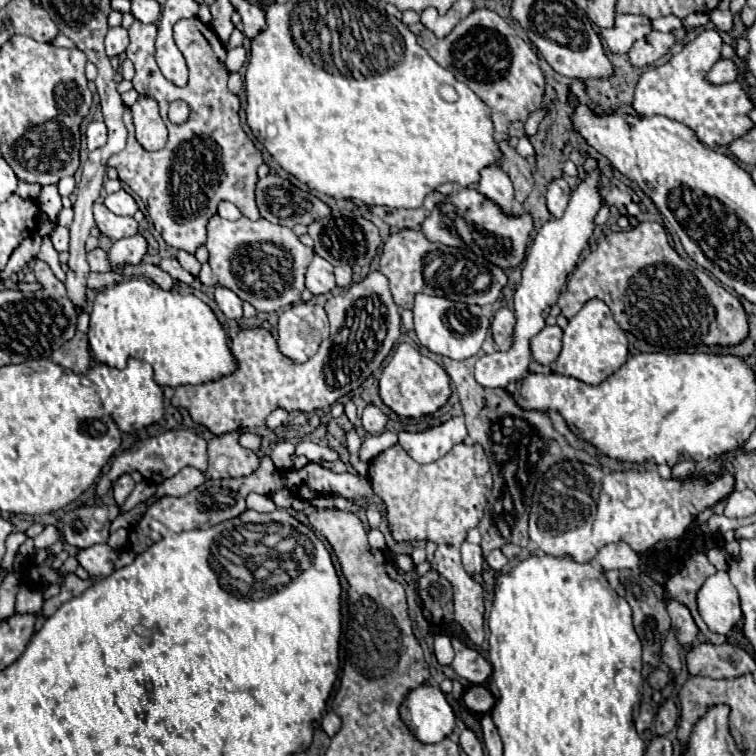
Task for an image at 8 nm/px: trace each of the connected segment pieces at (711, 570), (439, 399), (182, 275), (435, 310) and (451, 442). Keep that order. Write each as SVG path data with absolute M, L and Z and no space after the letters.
M693 554L693 556L685 562L683 570L667 580L665 594L667 594L667 598L679 600L681 604L685 604L685 606L691 610L695 624L699 626L699 630L701 630L713 644L723 644L723 642L727 642L727 638L721 636L721 634L711 632L711 630L707 628L707 624L703 622L703 618L699 616L699 610L697 610L697 592L699 592L699 588L703 586L703 582L705 582L711 574L715 574L715 572L717 572L717 568L707 560L705 554Z
M403 342L395 348L395 354L387 362L379 378L379 396L385 406L389 406L401 418L421 418L437 412L451 398L451 384L447 372L423 356L415 346Z
M161 258L159 266L161 266L161 270L165 270L173 280L179 280L179 282L185 282L185 284L193 284L193 280L195 280L189 272L185 272L185 270L179 266L179 262L177 262L175 258Z
M427 294L415 296L413 316L415 316L415 332L421 346L425 346L433 354L441 354L453 360L465 360L475 356L481 350L481 344L489 328L489 318L485 316L481 306L469 308L463 302L451 302L447 298L437 298Z
M455 416L449 422L419 432L399 432L399 444L403 450L419 464L429 464L447 454L455 444L461 444L467 438L467 426L463 416Z

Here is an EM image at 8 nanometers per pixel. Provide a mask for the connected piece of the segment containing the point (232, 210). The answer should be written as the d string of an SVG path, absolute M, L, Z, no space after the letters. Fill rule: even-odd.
M221 202L221 204L217 206L217 214L219 214L221 218L227 218L227 220L239 220L239 218L241 218L241 212L239 212L231 202Z

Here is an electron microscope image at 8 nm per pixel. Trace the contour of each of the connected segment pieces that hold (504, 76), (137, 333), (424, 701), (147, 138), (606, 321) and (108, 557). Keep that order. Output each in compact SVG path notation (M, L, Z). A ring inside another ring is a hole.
M487 8L473 10L445 38L435 38L431 30L423 30L417 38L435 62L451 70L459 82L465 82L491 108L497 142L507 140L507 128L513 120L525 122L531 112L539 110L545 86L539 58L517 30L497 12Z
M139 278L119 282L97 294L87 336L99 362L125 368L129 358L145 360L153 366L159 386L217 382L237 370L237 358L225 328L203 300L195 294L165 292Z
M429 684L409 692L401 706L401 714L415 738L425 744L441 742L455 728L455 714L445 694Z
M141 96L133 110L133 122L135 122L135 136L141 142L145 150L161 150L167 142L167 128L159 116L157 102Z
M589 300L563 330L563 350L555 360L555 372L563 376L573 376L585 384L601 384L627 360L629 340L627 334L613 320L611 310L601 300Z
M97 544L77 552L77 562L89 572L89 576L109 576L113 572L113 562L117 560L117 552L109 544Z

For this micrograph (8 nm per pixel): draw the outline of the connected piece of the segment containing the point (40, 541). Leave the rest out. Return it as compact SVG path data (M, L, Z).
M45 526L45 530L33 538L35 540L35 548L47 548L51 544L57 542L57 528L55 526Z

